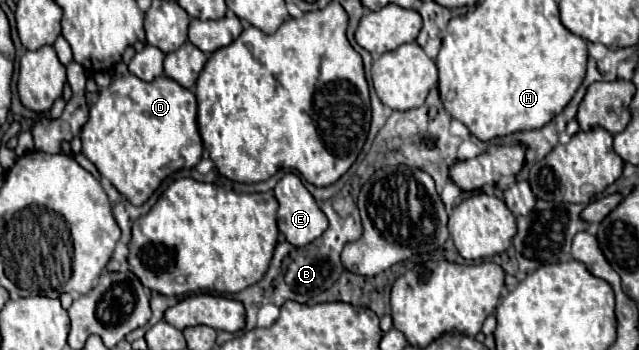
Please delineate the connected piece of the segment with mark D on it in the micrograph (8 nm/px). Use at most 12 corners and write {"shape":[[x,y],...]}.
{"shape":[[160,75],[110,83],[82,153],[132,205],[202,153],[196,97]]}

